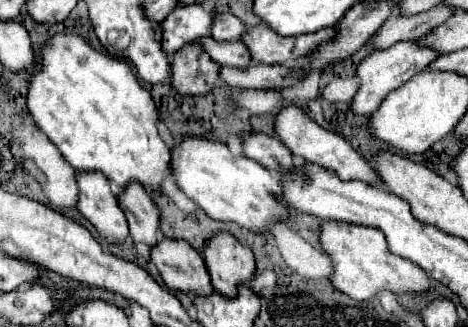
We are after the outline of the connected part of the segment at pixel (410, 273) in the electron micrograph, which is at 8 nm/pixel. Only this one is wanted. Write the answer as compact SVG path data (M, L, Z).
M325 220L321 226L321 246L333 260L335 274L331 278L331 284L353 300L363 302L377 296L379 292L391 292L397 296L403 294L425 296L435 286L433 280L419 266L413 266L413 262L405 262L403 258L389 254L385 238L381 238L379 230Z

